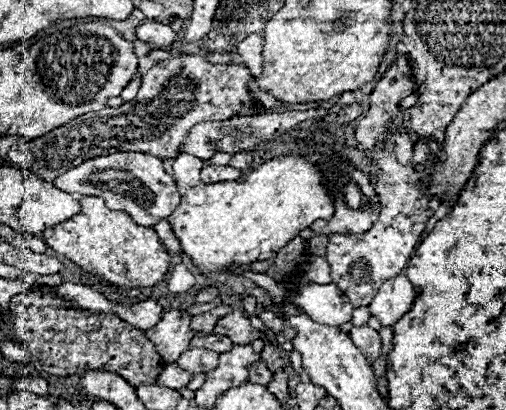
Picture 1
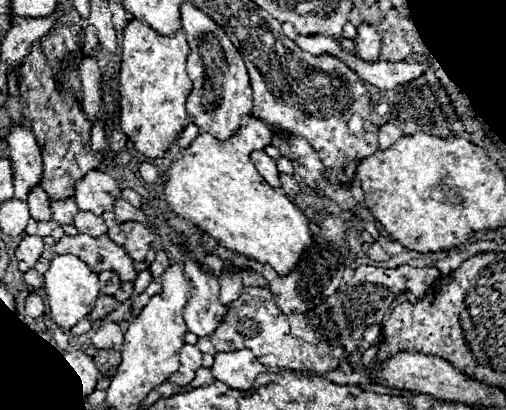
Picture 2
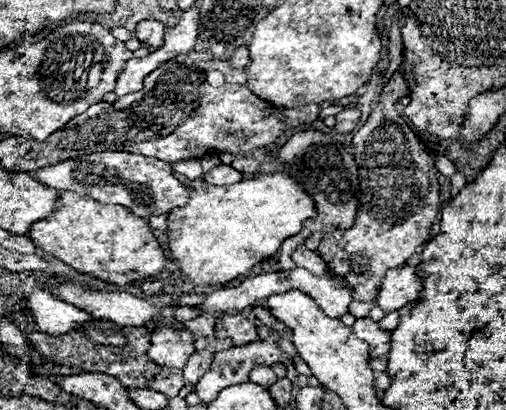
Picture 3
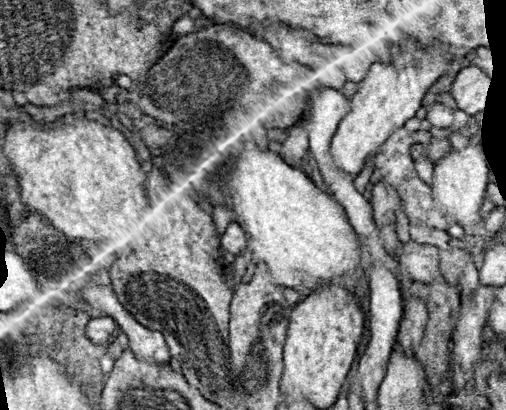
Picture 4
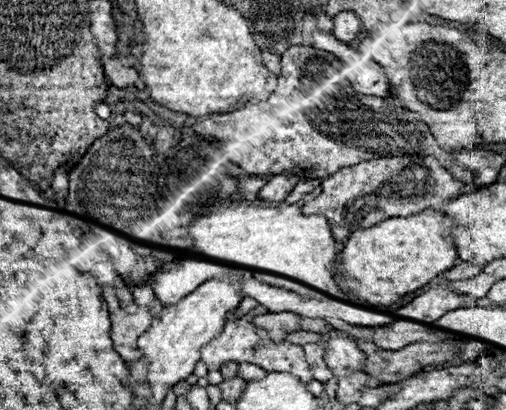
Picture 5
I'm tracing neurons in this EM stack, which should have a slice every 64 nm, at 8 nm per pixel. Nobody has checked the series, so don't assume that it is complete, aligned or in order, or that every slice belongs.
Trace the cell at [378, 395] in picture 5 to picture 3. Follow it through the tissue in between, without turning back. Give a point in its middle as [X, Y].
[147, 400]

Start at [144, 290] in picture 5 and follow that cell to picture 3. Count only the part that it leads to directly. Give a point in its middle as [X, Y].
[359, 309]

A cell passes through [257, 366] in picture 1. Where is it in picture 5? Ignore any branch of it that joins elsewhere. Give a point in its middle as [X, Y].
[250, 373]

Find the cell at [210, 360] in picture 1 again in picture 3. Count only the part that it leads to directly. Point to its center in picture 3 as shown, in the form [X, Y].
[199, 363]

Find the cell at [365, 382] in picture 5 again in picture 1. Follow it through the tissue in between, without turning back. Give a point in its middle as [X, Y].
[173, 377]

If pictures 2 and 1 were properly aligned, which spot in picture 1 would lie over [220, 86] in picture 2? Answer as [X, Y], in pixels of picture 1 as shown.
[134, 183]

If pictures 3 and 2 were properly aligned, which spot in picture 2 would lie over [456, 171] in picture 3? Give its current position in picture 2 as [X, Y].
[364, 373]

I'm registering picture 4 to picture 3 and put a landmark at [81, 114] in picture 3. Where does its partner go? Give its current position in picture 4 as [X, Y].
[199, 389]

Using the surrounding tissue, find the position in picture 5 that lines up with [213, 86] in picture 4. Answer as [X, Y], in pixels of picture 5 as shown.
[124, 202]

